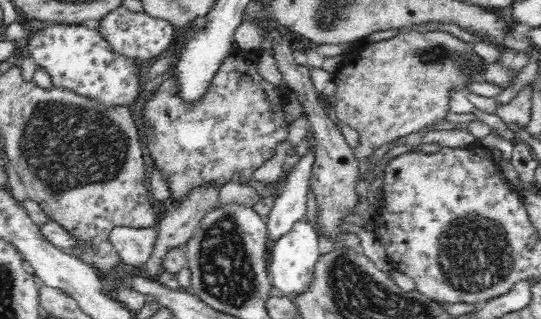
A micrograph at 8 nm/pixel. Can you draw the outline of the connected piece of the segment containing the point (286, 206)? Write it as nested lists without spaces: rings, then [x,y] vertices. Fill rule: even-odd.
[[[310,145],[292,167],[284,182],[283,191],[276,197],[272,211],[264,217],[270,243],[292,229],[298,219],[308,216],[310,181],[317,156],[317,147]]]

